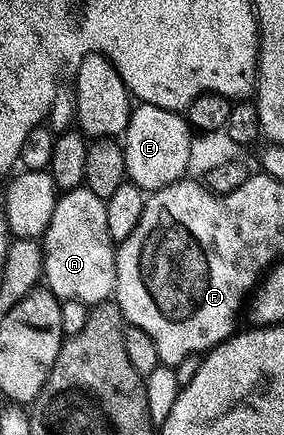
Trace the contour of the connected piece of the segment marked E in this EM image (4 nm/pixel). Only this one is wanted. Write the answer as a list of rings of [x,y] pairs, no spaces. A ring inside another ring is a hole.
[[[143,101],[136,104],[132,110],[126,131],[121,138],[123,154],[125,155],[126,178],[138,186],[145,193],[160,190],[182,180],[189,170],[189,151],[193,133],[186,118],[180,113],[171,112],[165,105],[151,101]]]

